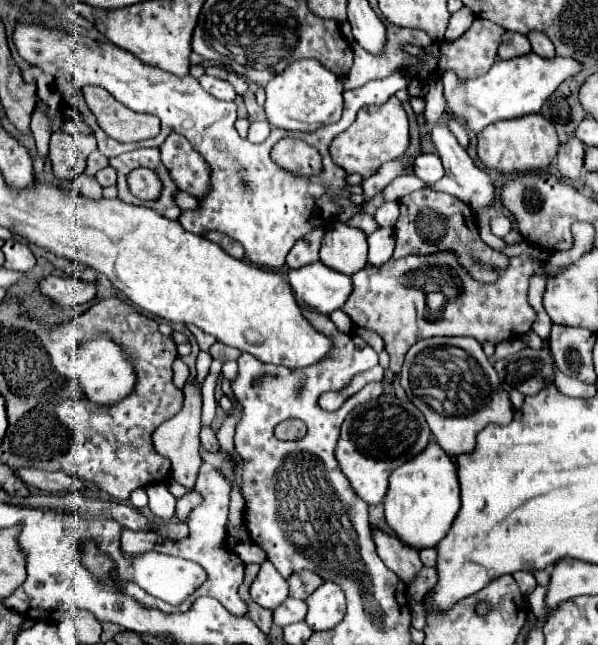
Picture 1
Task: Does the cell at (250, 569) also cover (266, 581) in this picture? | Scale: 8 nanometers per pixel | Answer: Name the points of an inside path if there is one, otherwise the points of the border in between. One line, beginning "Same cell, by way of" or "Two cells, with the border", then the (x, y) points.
Two cells, with the border (249, 599), (250, 587), (252, 586), (254, 579), (256, 579), (258, 573), (260, 572), (261, 564)

